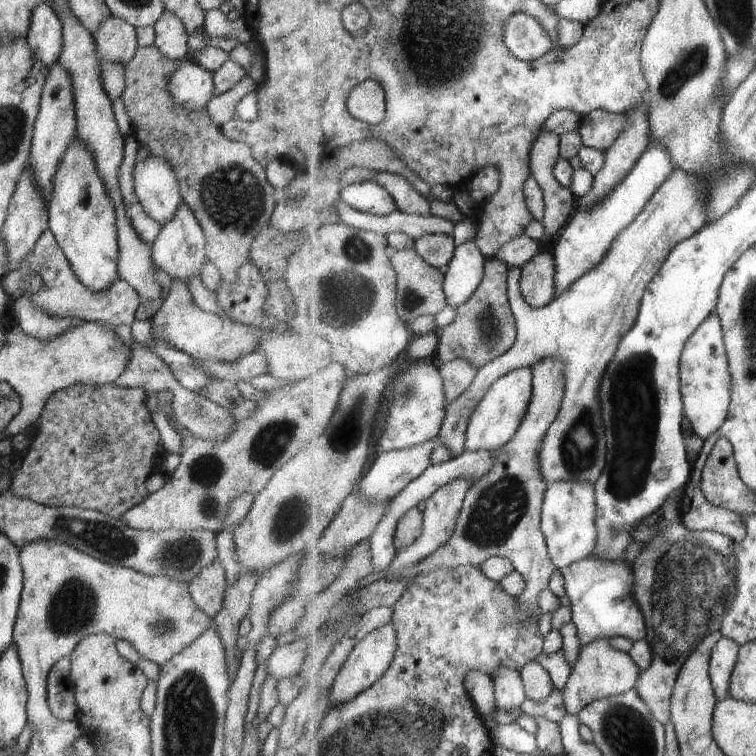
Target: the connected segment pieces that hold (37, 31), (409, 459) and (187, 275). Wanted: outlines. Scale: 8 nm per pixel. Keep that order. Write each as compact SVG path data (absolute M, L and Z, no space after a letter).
M46 1L32 10L30 32L26 36L32 54L50 68L62 54L62 22Z
M438 434L434 440L428 440L420 446L414 446L412 448L406 448L404 450L394 450L388 452L384 450L375 460L362 482L359 484L360 492L372 500L382 500L382 502L388 502L392 498L400 495L406 487L414 482L419 476L422 476L432 463L432 452L434 448L442 446L442 438Z
M182 200L174 218L170 222L162 225L162 230L152 244L152 260L156 262L156 266L168 274L171 280L192 280L194 276L200 277L200 272L208 259L206 256L206 239L202 232L202 227L198 224L196 217L192 214L192 210L188 208L188 204Z

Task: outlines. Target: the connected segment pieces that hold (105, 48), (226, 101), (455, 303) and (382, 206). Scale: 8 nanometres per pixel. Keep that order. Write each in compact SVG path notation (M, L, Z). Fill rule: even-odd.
M114 15L100 24L98 32L90 34L96 42L98 56L106 62L125 65L134 58L139 47L136 29Z
M246 75L234 88L228 90L228 92L214 95L212 100L206 104L206 110L210 115L210 120L221 128L226 122L234 119L236 116L236 106L238 102L255 92L257 86L250 76Z
M475 240L457 246L456 256L449 266L448 272L445 272L446 280L444 280L448 304L452 308L458 310L476 294L476 290L480 288L484 280L486 260L487 258Z
M374 180L342 188L339 199L360 212L376 216L388 216L399 209L393 194Z

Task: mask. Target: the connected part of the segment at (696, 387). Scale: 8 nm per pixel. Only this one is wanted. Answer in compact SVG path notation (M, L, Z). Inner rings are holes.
M714 313L686 344L682 361L682 394L687 417L694 431L704 440L714 436L730 418L734 382L730 372L730 357L726 346L726 332L718 313Z

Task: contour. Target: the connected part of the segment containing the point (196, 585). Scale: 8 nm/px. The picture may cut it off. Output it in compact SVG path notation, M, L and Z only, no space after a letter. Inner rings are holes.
M219 560L204 568L188 586L194 604L211 619L222 610L226 589L225 570Z

